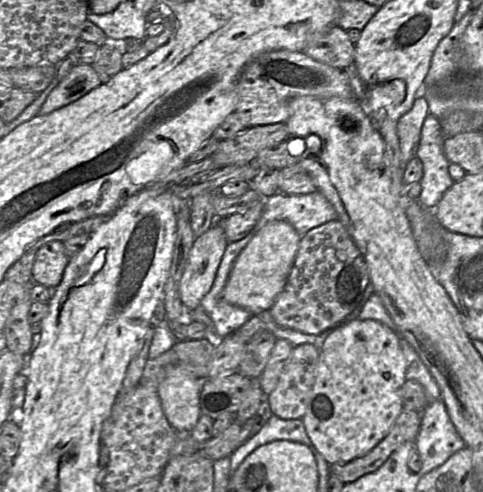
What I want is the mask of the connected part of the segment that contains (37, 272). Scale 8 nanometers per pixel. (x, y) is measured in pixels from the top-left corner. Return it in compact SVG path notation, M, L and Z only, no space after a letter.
M62 241L44 244L36 253L32 268L33 283L55 289L62 281L69 260L70 256Z

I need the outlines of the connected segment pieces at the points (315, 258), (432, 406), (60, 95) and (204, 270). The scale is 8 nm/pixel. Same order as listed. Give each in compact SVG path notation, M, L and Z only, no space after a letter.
M333 220L301 237L287 284L270 312L282 327L318 335L342 324L360 303L369 283L363 255L341 221Z
M443 399L429 403L424 409L420 432L416 438L415 450L422 461L417 474L434 470L465 447Z
M77 65L48 95L38 114L46 115L71 104L100 84L102 82L93 65Z
M217 223L212 225L204 234L195 238L179 285L180 300L189 310L198 307L202 298L211 289L227 244L224 229Z

